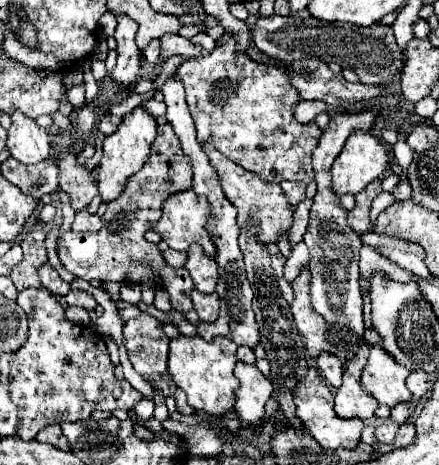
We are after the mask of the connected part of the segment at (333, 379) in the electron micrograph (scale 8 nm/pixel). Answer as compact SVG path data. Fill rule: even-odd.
M320 353L318 359L316 359L316 365L320 369L320 375L332 387L340 387L342 385L342 363L340 363L340 359L336 359L330 353Z

